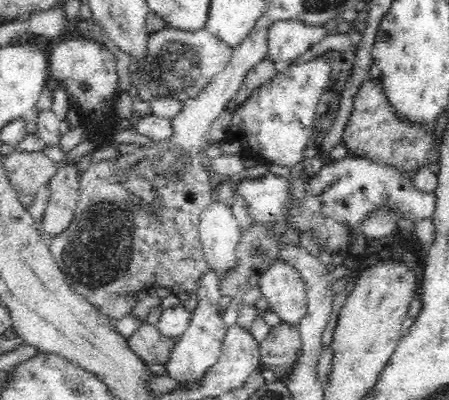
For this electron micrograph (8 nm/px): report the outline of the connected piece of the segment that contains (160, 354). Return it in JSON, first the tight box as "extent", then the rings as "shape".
{"extent":[129,323,179,366],"shape":[[[144,323],[129,337],[129,344],[148,365],[158,363],[166,366],[171,359],[172,350],[175,348],[178,340],[179,338],[177,337],[164,337],[160,331],[158,331],[156,325]]]}

